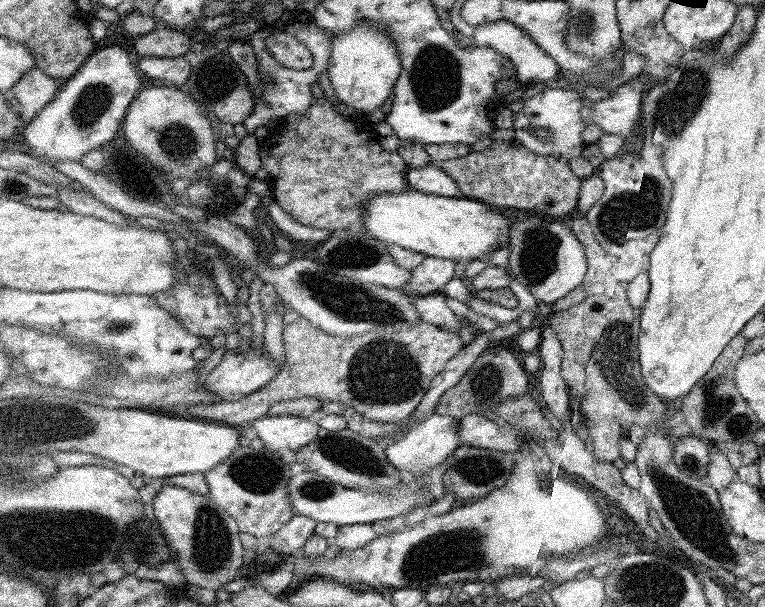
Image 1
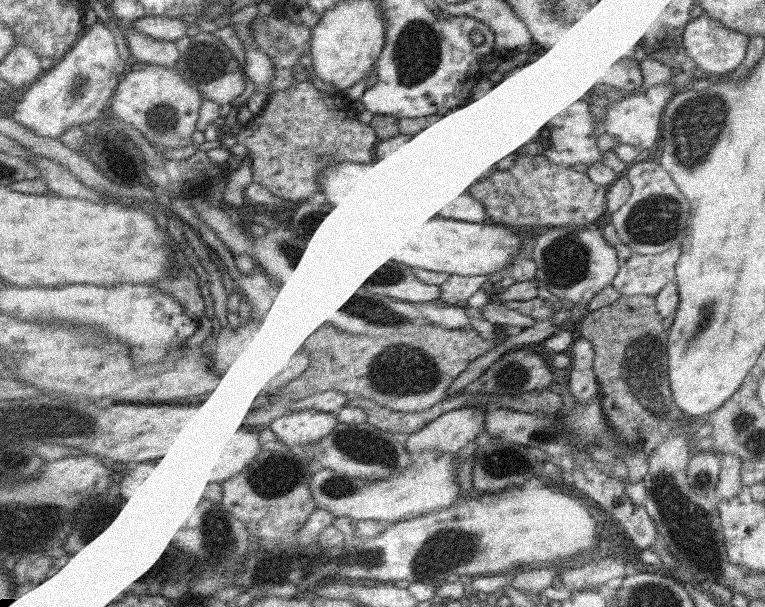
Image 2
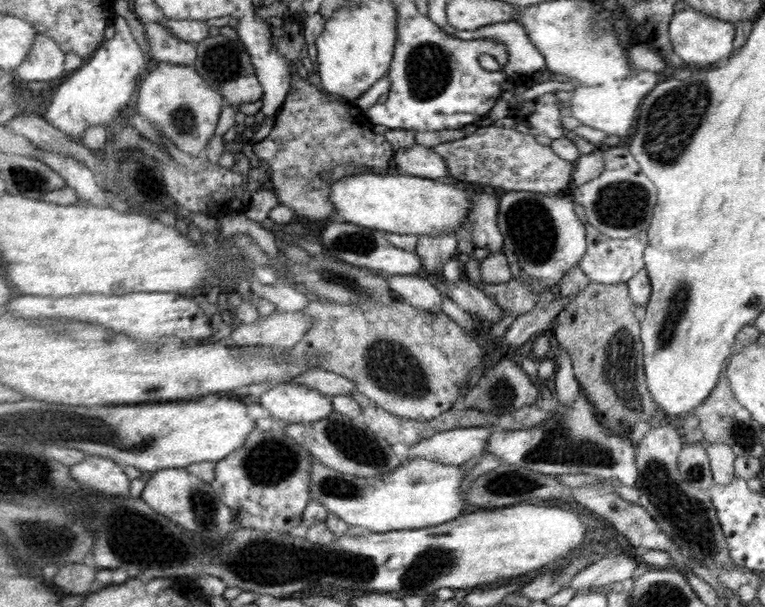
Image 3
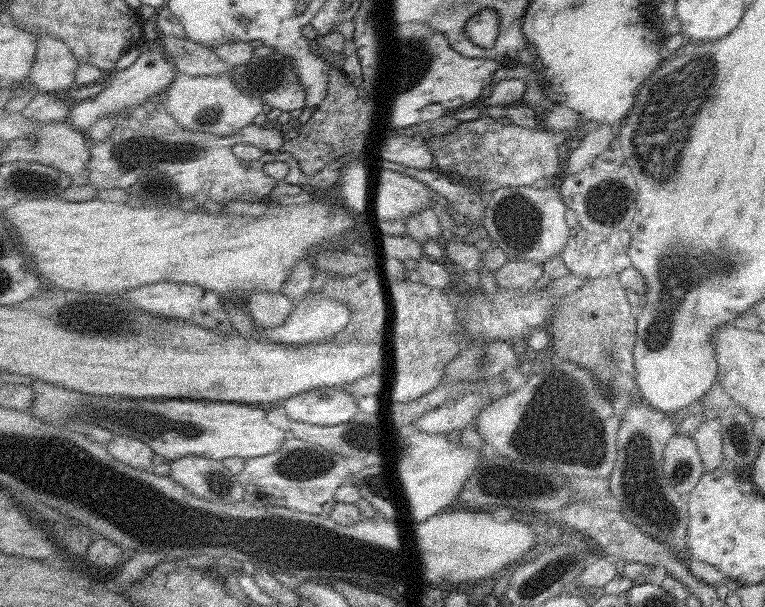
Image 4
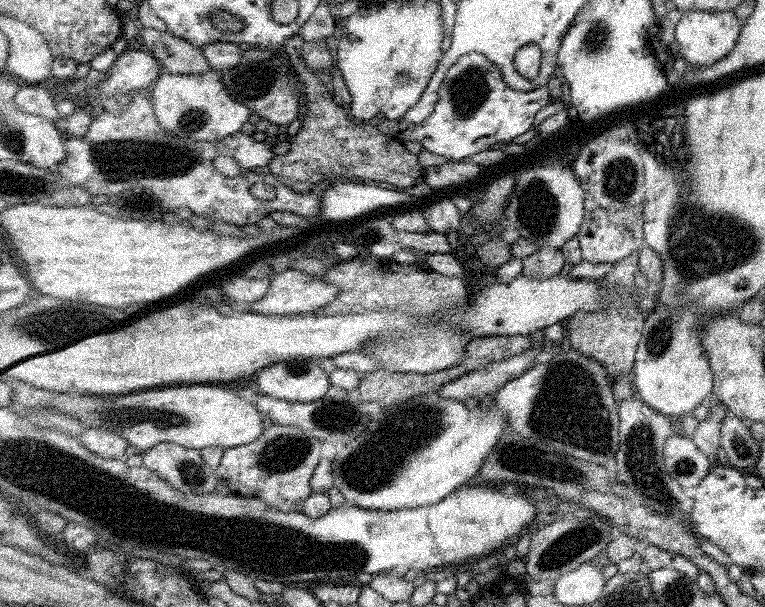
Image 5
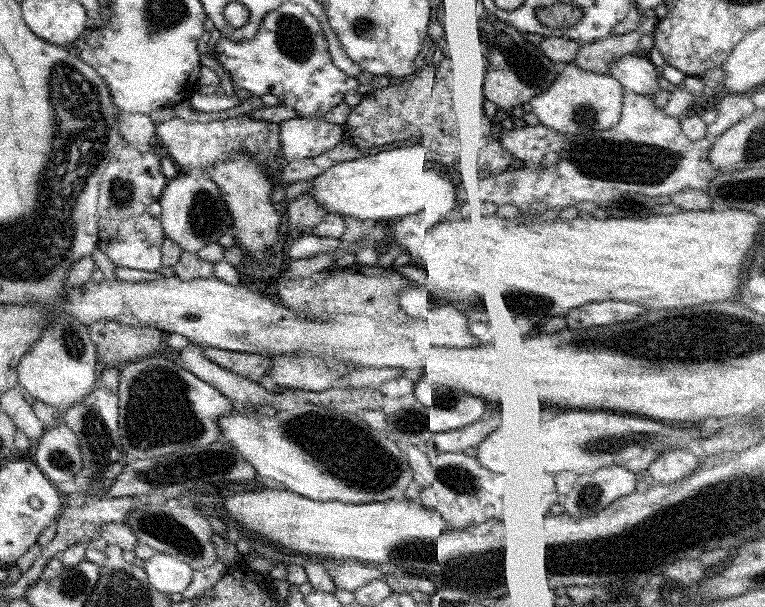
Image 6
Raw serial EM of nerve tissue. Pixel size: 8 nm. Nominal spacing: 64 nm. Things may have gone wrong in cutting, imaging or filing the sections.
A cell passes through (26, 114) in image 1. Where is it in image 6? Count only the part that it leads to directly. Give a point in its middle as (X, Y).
(746, 65)

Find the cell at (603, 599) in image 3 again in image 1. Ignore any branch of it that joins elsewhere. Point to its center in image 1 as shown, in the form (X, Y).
(584, 598)

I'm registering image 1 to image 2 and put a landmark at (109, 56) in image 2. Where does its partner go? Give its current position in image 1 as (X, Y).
(121, 74)

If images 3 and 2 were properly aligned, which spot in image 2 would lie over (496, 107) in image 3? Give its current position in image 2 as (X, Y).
(482, 86)

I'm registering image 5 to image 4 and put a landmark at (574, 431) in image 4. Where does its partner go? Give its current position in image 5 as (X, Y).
(580, 421)

